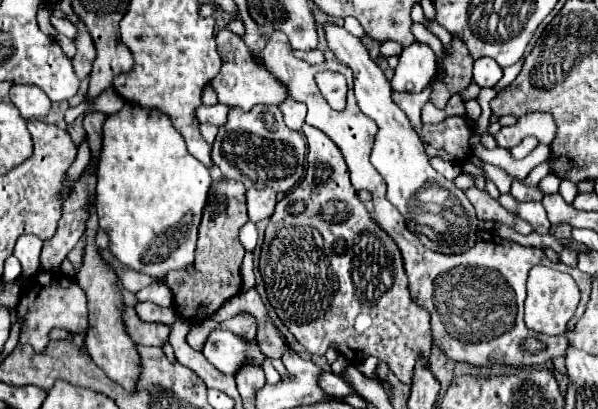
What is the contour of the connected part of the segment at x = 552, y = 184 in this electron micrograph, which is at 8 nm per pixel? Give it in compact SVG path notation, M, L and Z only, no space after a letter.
M548 174L548 176L546 176L546 178L542 178L542 180L540 180L540 184L538 184L538 188L540 188L540 192L542 192L542 194L558 192L558 186L560 186L560 182L558 182L558 178L556 178L554 174Z

